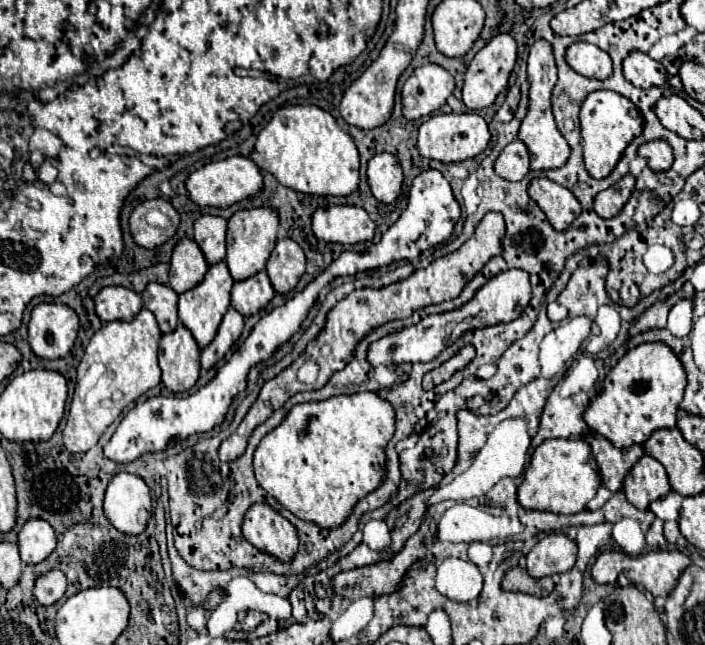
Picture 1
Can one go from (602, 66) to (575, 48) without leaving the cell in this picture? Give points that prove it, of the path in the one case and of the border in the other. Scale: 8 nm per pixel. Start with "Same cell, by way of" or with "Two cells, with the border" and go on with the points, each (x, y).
Same cell, by way of (600, 61)

